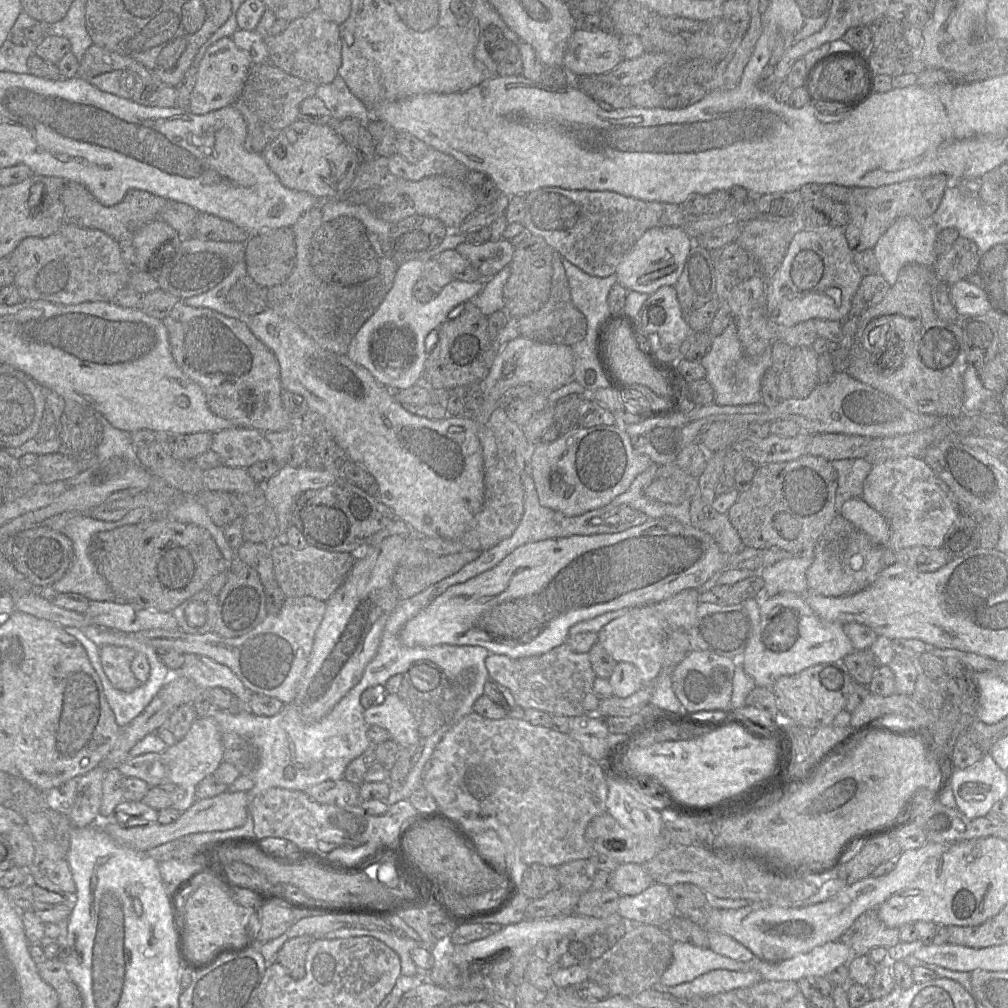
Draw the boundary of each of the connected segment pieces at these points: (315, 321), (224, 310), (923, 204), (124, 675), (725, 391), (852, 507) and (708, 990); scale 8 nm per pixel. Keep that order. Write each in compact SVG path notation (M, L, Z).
M313 207L293 225L295 266L283 283L268 289L267 306L297 324L322 348L337 354L346 354L353 337L376 312L392 288L399 266L385 255L377 235L367 230L368 240L378 257L379 269L376 276L365 282L348 286L322 280L314 273L310 262L310 244L322 223L321 207Z
M241 259L232 271L214 288L203 294L181 301L190 307L211 309L226 317L246 321L249 318L228 303L227 295L235 283L247 275L245 261Z
M936 174L924 178L910 179L878 188L849 188L850 194L845 203L848 210L849 221L844 227L847 243L852 251L873 249L880 237L899 218L911 217L917 220L930 218L941 202L945 189L951 184L945 174Z
M104 645L99 656L102 668L112 686L123 692L135 690L141 684L131 670L136 651L127 647Z
M732 322L720 335L713 338L707 354L700 364L706 370L705 379L714 391L713 403L719 406L739 406L761 402L761 380L772 364L772 344L767 346L758 359L747 360Z
M852 498L844 502L839 515L866 534L875 543L882 546L887 545L890 537L888 522L862 498Z
M715 969L698 976L690 982L678 985L666 986L658 982L653 986L653 989L670 993L679 999L690 999L692 997L706 997L737 988L748 987L761 980L761 975L753 971L742 972Z

